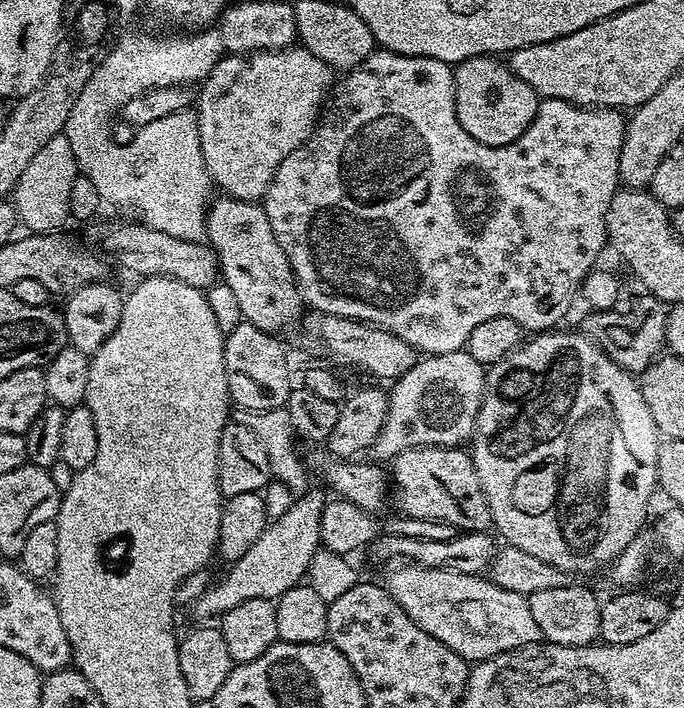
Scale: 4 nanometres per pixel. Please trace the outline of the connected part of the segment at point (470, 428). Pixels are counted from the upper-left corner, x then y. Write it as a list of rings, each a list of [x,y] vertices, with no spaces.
[[[467,350],[417,359],[416,364],[410,366],[410,370],[406,370],[406,374],[402,374],[402,378],[391,385],[386,422],[382,422],[382,430],[372,443],[371,459],[376,462],[391,462],[408,448],[458,448],[467,445],[476,430],[485,379],[485,365],[479,364]]]

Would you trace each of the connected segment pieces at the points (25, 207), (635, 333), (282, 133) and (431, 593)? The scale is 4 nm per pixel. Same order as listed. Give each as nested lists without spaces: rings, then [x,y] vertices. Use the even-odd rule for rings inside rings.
[[[63,133],[52,138],[52,145],[46,143],[26,170],[22,172],[12,193],[12,203],[16,208],[17,219],[27,231],[39,234],[41,232],[57,231],[62,224],[69,219],[70,194],[72,184],[79,175],[76,158],[69,140]]]
[[[647,294],[641,295],[641,300],[636,300],[628,308],[628,320],[624,316],[619,316],[616,310],[596,310],[584,320],[582,325],[583,331],[592,341],[599,346],[607,356],[614,362],[618,362],[618,366],[622,366],[627,372],[639,374],[647,370],[652,365],[653,360],[661,355],[662,349],[665,347],[665,334],[667,326],[668,313],[665,305],[656,297]]]
[[[303,46],[277,48],[274,52],[228,54],[223,59],[220,59],[212,72],[205,77],[202,81],[202,87],[204,89],[198,92],[196,121],[198,122],[198,130],[200,131],[200,141],[202,142],[202,158],[206,162],[208,175],[213,185],[217,189],[221,188],[219,190],[221,193],[233,196],[236,200],[260,202],[263,201],[266,190],[270,186],[270,182],[274,178],[278,166],[282,166],[282,162],[286,162],[286,158],[290,158],[290,154],[294,154],[294,150],[298,150],[298,146],[305,144],[308,141],[308,137],[311,136],[312,130],[316,127],[322,115],[322,109],[325,107],[326,101],[329,99],[334,87],[334,69],[326,66],[326,62],[322,62],[322,58],[314,58],[314,54],[310,54],[310,50],[306,50]]]
[[[401,563],[388,576],[386,587],[398,604],[426,634],[438,638],[463,660],[489,660],[503,652],[527,644],[539,644],[542,637],[534,614],[530,614],[527,596],[502,590],[483,575],[447,572],[441,568],[423,568],[417,564]]]

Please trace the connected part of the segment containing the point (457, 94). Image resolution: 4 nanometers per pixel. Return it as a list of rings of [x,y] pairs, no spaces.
[[[495,55],[475,56],[455,65],[452,74],[452,102],[458,122],[470,138],[490,146],[514,142],[530,126],[541,97],[536,95],[518,74],[514,74],[503,59]]]

